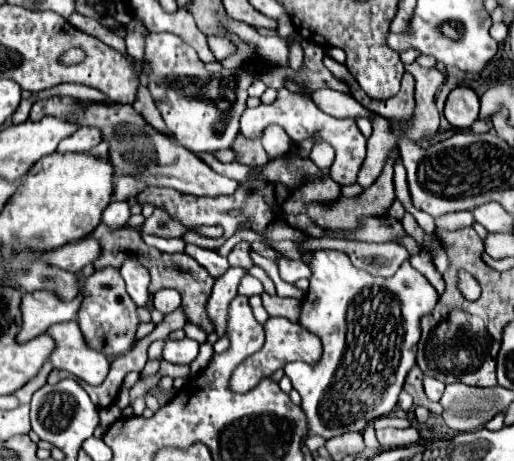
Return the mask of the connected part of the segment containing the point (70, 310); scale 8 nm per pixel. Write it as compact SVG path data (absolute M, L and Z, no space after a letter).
M77 274L79 296L75 296L73 300L63 300L53 290L37 290L37 292L25 294L21 300L23 328L17 336L17 340L27 342L27 340L43 334L53 324L75 320L81 300L85 298L85 280L87 278L83 274Z

